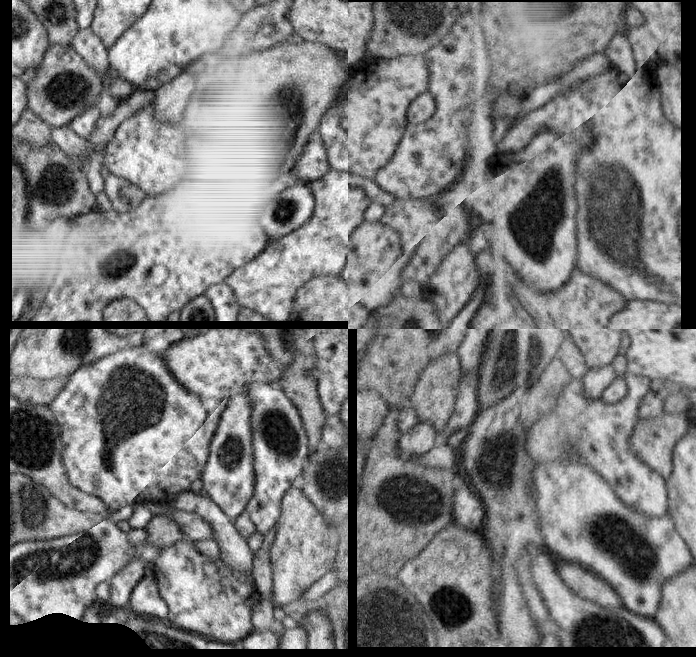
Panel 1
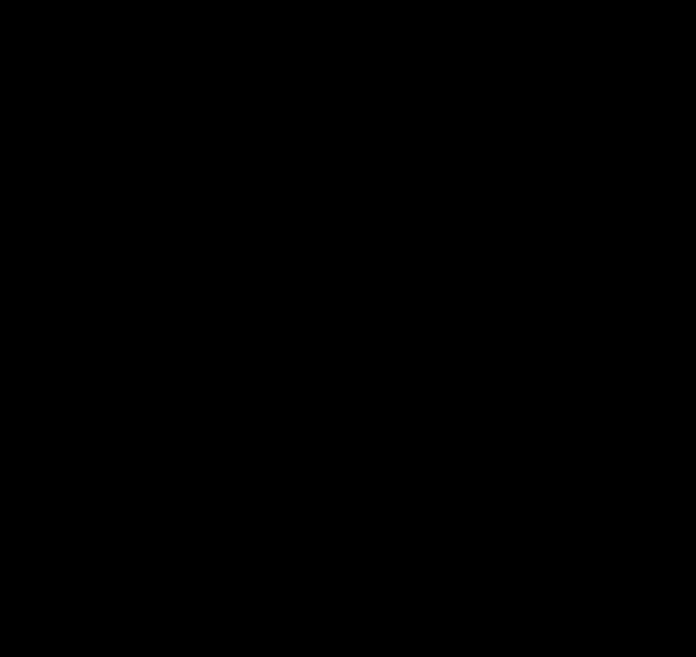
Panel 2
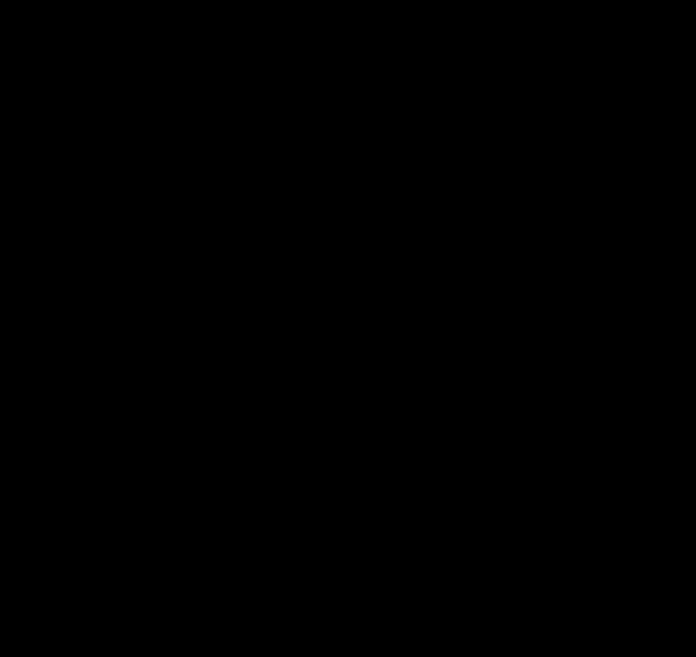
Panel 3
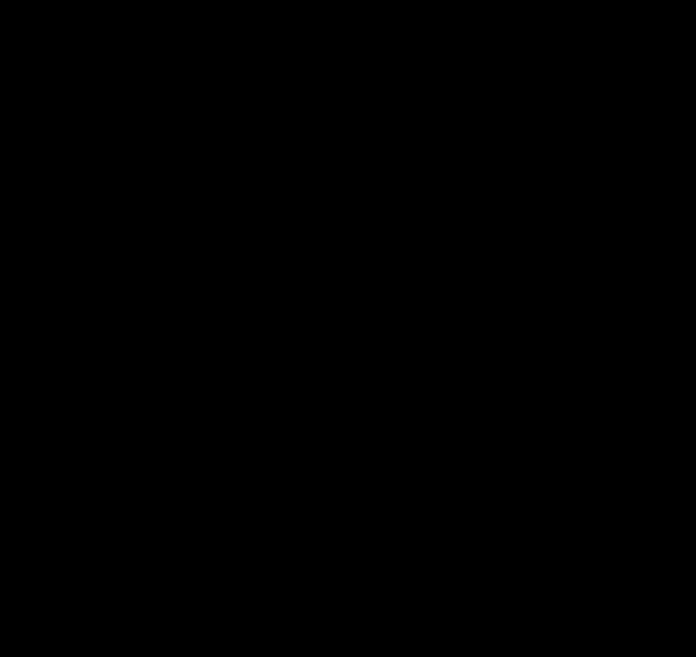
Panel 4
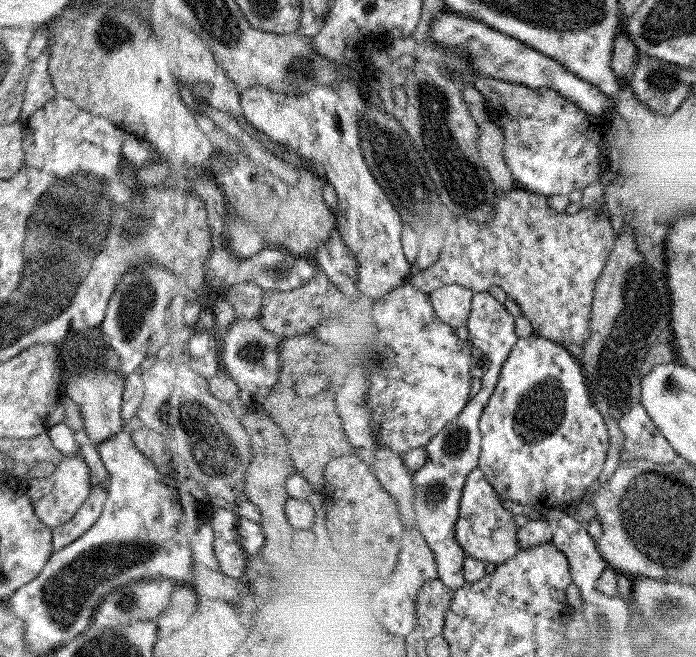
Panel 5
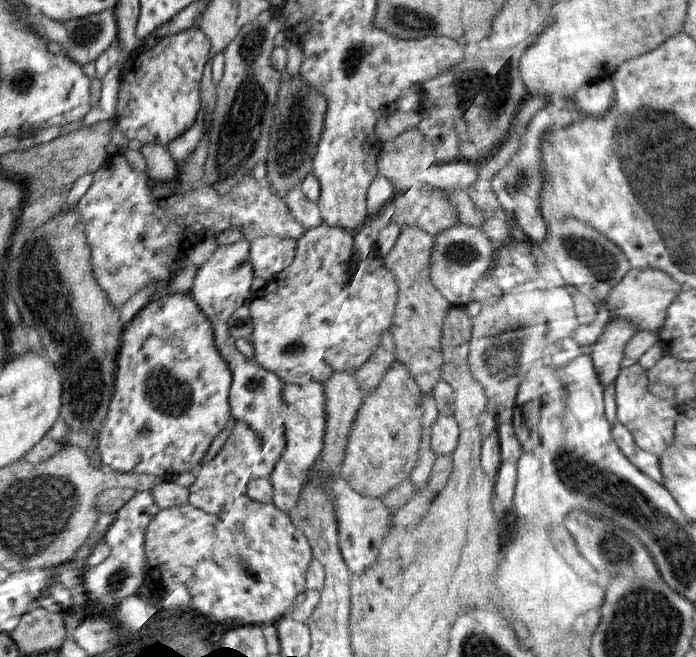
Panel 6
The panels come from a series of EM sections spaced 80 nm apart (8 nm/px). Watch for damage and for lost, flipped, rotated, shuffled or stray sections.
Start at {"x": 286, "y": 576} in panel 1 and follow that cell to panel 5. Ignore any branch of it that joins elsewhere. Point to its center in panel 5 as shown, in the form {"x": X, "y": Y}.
{"x": 392, "y": 601}

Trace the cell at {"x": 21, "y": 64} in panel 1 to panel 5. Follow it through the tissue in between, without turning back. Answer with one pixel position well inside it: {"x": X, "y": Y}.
{"x": 691, "y": 19}

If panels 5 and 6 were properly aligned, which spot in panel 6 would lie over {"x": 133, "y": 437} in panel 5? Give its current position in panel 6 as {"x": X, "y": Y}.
{"x": 579, "y": 355}

